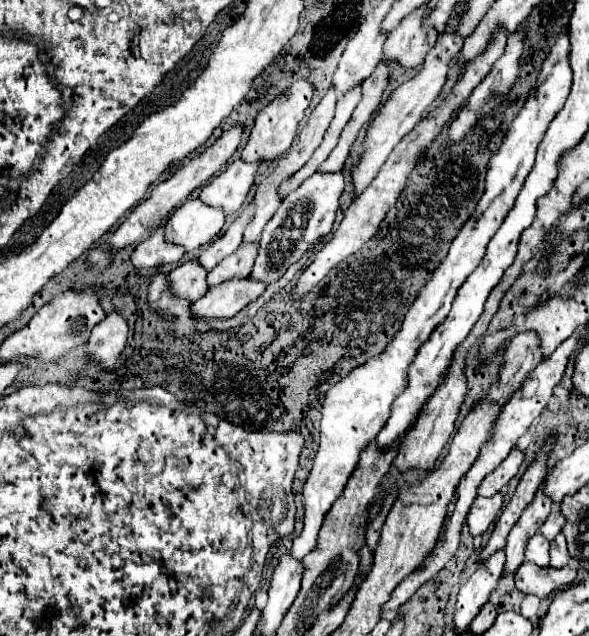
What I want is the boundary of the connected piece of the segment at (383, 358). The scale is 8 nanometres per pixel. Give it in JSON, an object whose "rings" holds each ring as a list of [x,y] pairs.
{"rings":[[[563,29],[557,37],[555,43],[551,45],[549,55],[545,57],[541,65],[541,73],[537,79],[535,89],[529,93],[525,99],[523,107],[519,109],[517,117],[511,121],[509,129],[505,131],[503,143],[497,149],[497,153],[491,155],[489,167],[487,167],[487,177],[485,177],[485,191],[483,197],[479,199],[479,205],[475,213],[463,223],[463,229],[457,233],[455,241],[451,243],[451,249],[447,257],[439,263],[439,269],[433,271],[431,279],[427,285],[423,285],[423,291],[419,291],[419,297],[413,301],[409,307],[405,321],[387,345],[379,357],[371,357],[367,363],[351,369],[339,383],[335,383],[323,401],[321,409],[321,443],[319,451],[315,455],[313,469],[305,481],[303,487],[303,497],[305,497],[305,527],[303,531],[293,539],[291,553],[295,559],[303,559],[313,547],[317,533],[323,525],[323,517],[331,509],[333,501],[343,493],[345,483],[353,469],[357,467],[359,453],[367,447],[371,439],[379,435],[379,431],[385,427],[389,415],[391,415],[391,403],[399,393],[403,393],[407,385],[407,369],[417,353],[417,349],[427,341],[431,331],[447,317],[451,309],[451,301],[455,299],[457,289],[465,283],[465,277],[473,273],[473,269],[479,265],[483,259],[483,253],[487,249],[489,239],[495,235],[507,213],[511,211],[525,177],[529,175],[537,147],[547,131],[547,125],[555,117],[555,113],[563,107],[567,93],[571,89],[571,67],[569,67],[569,53],[571,53],[571,43],[569,43],[569,31]]]}

